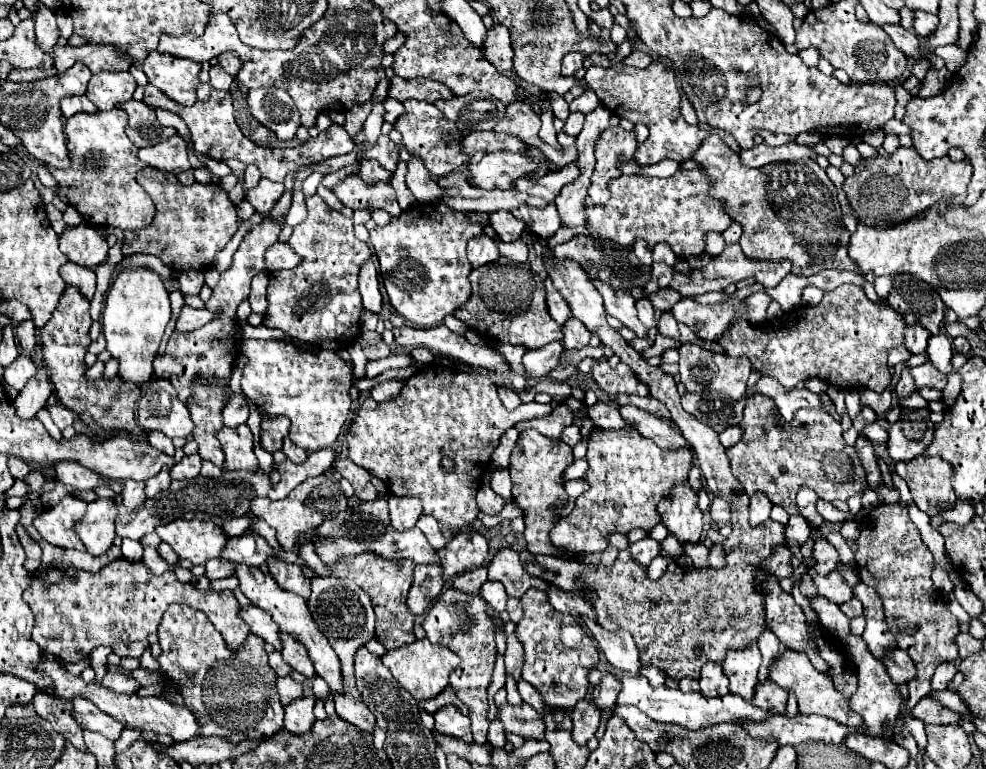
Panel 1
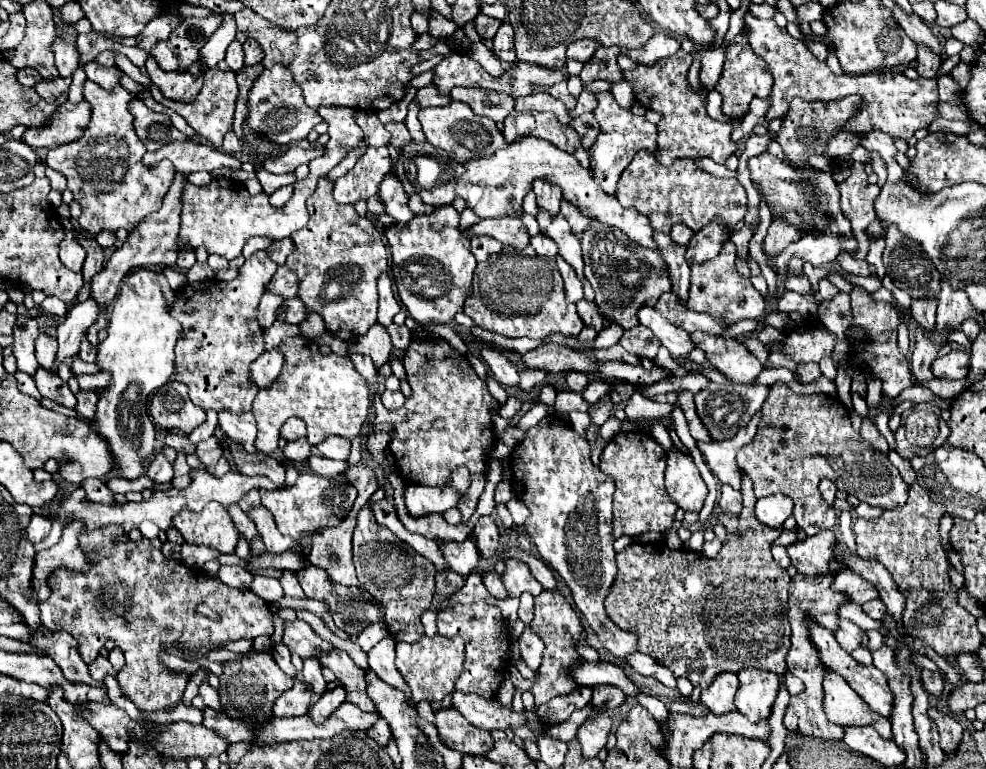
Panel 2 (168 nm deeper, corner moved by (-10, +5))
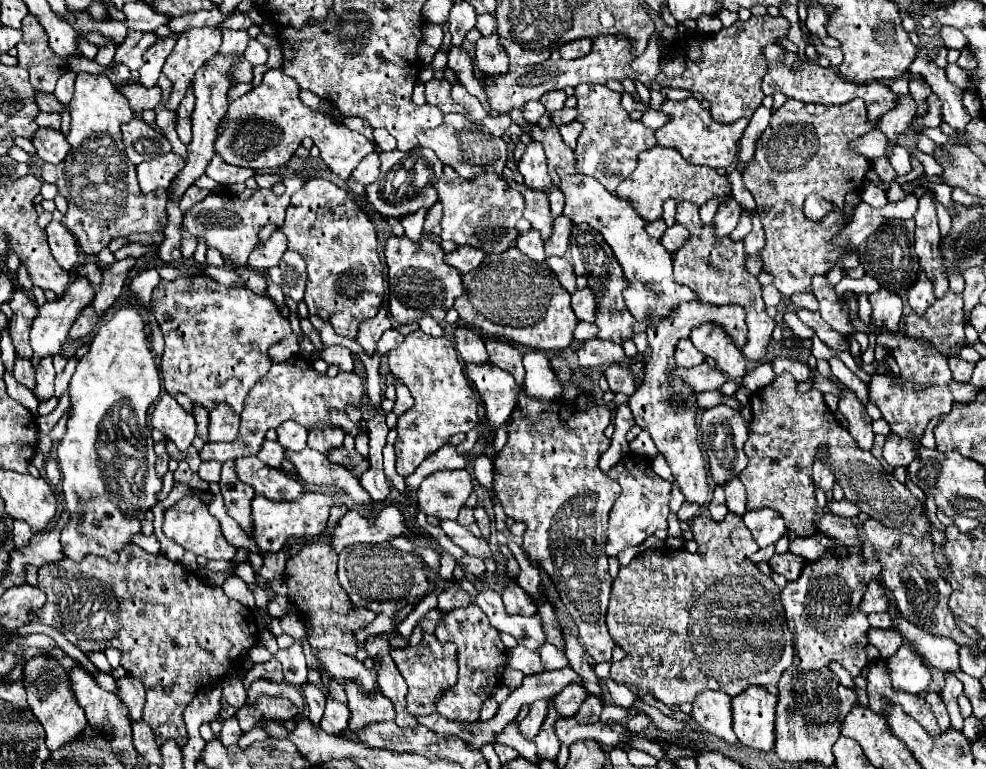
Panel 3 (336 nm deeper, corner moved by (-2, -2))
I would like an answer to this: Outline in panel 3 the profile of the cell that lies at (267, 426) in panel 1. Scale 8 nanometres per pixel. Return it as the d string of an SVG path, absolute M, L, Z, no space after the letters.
M285 421L277 427L277 433L279 433L279 443L285 447L285 449L291 449L291 451L301 451L305 449L307 445L307 429L297 425L295 421Z

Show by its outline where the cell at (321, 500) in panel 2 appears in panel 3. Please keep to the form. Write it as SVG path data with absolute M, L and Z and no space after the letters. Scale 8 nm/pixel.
M305 493L299 501L269 501L265 495L255 495L251 503L251 517L253 517L253 529L249 531L249 537L257 543L261 551L281 551L285 541L291 537L313 537L321 535L329 521L329 509L333 505L331 495L321 493Z

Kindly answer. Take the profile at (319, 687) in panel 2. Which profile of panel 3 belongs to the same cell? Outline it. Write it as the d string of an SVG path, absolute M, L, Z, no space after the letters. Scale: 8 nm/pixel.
M303 683L301 685L307 707L309 707L309 721L315 721L315 725L321 721L323 717L323 709L325 709L325 695L321 693L321 689L317 689L311 683Z

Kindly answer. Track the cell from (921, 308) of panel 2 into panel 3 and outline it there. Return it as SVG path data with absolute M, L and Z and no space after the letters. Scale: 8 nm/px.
M921 273L921 277L917 277L917 285L911 285L909 289L909 305L915 313L925 313L927 307L935 301L935 293L933 293L933 283L929 277L925 277Z

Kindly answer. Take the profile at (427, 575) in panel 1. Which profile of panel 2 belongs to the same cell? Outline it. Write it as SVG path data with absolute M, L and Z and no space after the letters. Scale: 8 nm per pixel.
M439 570L435 574L435 592L441 596L451 596L463 586L463 576L453 570Z

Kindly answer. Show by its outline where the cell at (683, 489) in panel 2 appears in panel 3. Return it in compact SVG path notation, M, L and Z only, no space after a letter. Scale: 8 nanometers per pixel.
M691 301L691 303L681 303L665 321L649 325L647 335L649 335L649 347L651 355L645 365L645 377L639 383L635 395L629 397L629 405L635 417L635 423L649 431L657 449L661 449L663 457L667 459L673 477L677 485L681 487L683 495L687 501L697 501L705 503L709 497L709 487L707 487L707 467L705 467L705 457L699 447L699 429L697 429L697 393L685 385L685 381L677 381L673 377L673 369L677 369L673 361L673 349L677 347L677 341L683 337L689 337L691 329L697 323L723 323L723 329L733 337L735 345L743 347L747 343L747 325L745 325L745 309L737 305L727 305L727 307L717 307L709 305L705 301Z

